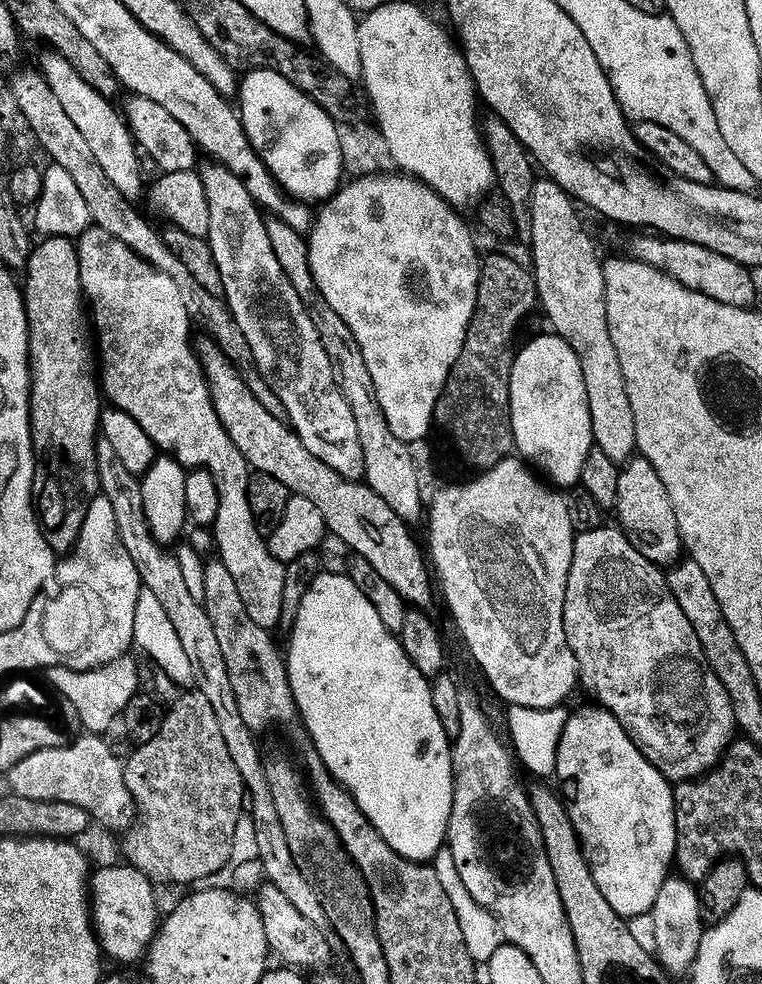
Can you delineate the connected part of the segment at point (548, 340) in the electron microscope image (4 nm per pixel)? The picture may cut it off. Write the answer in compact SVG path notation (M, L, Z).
M555 334L536 336L529 344L524 344L521 348L519 345L518 351L513 355L510 370L510 422L515 451L529 465L535 466L553 485L561 489L568 490L579 485L582 466L588 457L588 451L594 445L586 387L578 355L574 354L574 350L562 337Z

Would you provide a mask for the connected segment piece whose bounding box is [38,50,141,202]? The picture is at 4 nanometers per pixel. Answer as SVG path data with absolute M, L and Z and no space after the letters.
M51 50L45 53L40 64L38 63L38 68L44 73L44 80L50 86L50 90L54 90L62 110L66 110L68 117L74 121L74 126L78 126L82 138L86 138L86 146L90 146L90 154L94 154L94 162L102 166L106 178L114 182L114 186L129 202L135 201L135 196L140 192L141 157L123 115L117 109L115 112L112 109L113 101L98 94L98 90L94 90L94 86L83 80L66 58Z

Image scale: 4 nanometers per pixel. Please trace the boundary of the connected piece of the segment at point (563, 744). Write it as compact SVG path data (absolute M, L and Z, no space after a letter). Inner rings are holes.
M599 706L591 707L580 708L576 713L573 711L565 722L556 751L554 776L555 779L564 780L562 796L568 805L568 813L572 819L576 835L580 838L580 847L584 849L584 857L588 859L588 868L592 872L598 890L602 890L602 898L606 898L606 902L610 902L610 906L619 916L631 918L631 916L640 916L643 912L645 915L651 913L654 898L658 898L658 890L662 890L662 882L668 879L670 869L674 864L676 854L676 802L672 799L673 785L640 753L638 746L634 746L634 742L628 737L626 730L622 730L622 726L614 718L614 714L610 714Z

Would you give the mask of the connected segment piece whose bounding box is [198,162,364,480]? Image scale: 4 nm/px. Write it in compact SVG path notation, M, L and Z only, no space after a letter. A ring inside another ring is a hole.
M215 162L201 163L198 171L200 181L206 190L206 202L210 210L210 222L208 223L207 242L210 250L214 254L214 262L218 262L218 274L222 274L222 290L223 301L228 305L228 313L232 315L232 320L238 322L238 330L242 330L242 338L246 338L246 346L250 346L250 354L256 368L260 371L261 378L265 380L266 386L270 388L278 396L282 406L285 407L286 420L293 429L295 429L298 438L302 440L302 445L310 450L311 454L321 459L326 466L336 470L342 478L348 480L360 480L364 474L364 459L362 458L362 442L358 442L358 426L354 426L354 414L350 414L350 406L346 406L346 398L342 398L340 388L336 384L336 375L330 366L330 358L326 358L326 350L322 350L322 342L318 338L318 330L314 326L314 322L310 318L310 314L306 310L306 306L302 302L302 298L298 298L298 290L294 290L294 286L290 286L290 278L286 278L286 274L282 274L282 266L278 266L278 258L274 258L274 250L270 246L270 234L268 233L268 225L265 217L262 215L262 209L259 204L253 200L250 190L246 190L244 181L239 176L235 176L225 164Z

